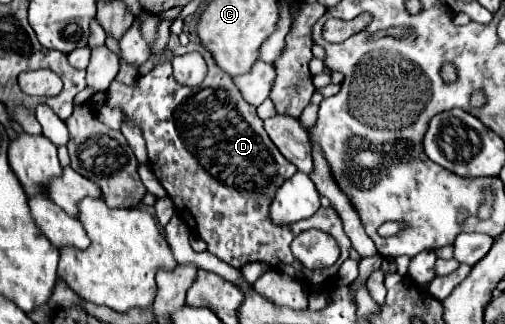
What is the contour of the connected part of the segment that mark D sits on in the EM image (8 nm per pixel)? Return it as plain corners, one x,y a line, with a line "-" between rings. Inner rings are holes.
169,35
165,53
183,55
189,51
199,51
207,61
209,73
201,85
179,85
173,79
171,63
165,61
157,63
145,77
139,77
137,87
111,83
107,103
121,107
125,117
143,129
153,175
165,187
187,227
191,227
193,233
197,231
197,235
207,243
209,253
235,269
241,269
251,261
263,261
277,271
289,273
297,281
305,281
307,287
313,287
313,283
329,287
335,281
341,263
349,257
351,247
341,217
335,209
321,206
313,217
299,223
287,227
271,223
269,205
275,189
297,169
267,137
255,107
241,97
233,79
217,67
213,55
199,43
183,47
177,35
-
309,229
321,229
337,239
341,255
335,265
321,271
309,271
293,257
289,249
291,241

